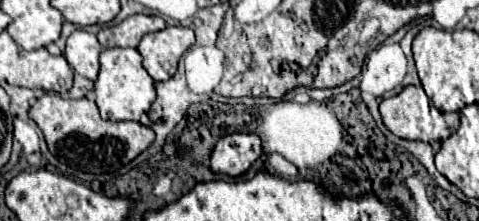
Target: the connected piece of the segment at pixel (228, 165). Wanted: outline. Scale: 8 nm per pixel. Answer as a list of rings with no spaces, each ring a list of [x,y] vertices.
[[[234,133],[224,135],[210,159],[210,167],[214,173],[226,173],[230,177],[238,177],[248,171],[248,167],[260,157],[262,141],[254,133]]]

